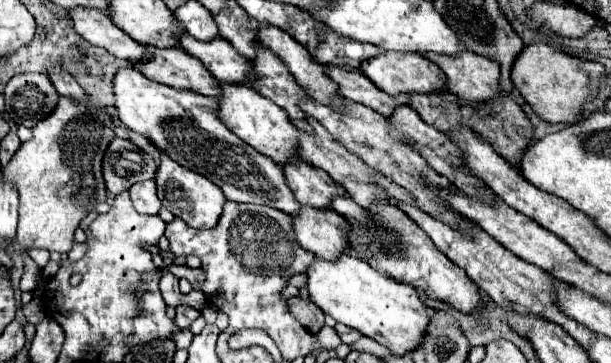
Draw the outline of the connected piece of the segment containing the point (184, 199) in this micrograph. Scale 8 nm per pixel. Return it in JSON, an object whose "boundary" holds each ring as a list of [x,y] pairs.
{"boundary":[[[162,154],[162,158],[160,158],[160,166],[158,166],[154,180],[158,184],[158,198],[160,198],[162,206],[166,210],[170,210],[176,218],[184,220],[192,228],[216,226],[226,198],[214,182],[210,182],[208,178],[204,178],[204,176],[200,176],[200,174],[196,174],[196,172],[184,168],[184,166],[180,166],[172,158],[168,158],[166,154]]]}

